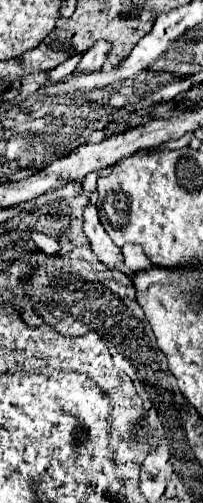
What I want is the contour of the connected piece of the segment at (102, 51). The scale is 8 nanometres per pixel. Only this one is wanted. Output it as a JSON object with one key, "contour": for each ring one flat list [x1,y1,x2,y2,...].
{"contour":[[96,41,82,57,80,61,80,71,98,71,104,61,106,61,106,55,110,53,112,49,112,43,108,41]]}

